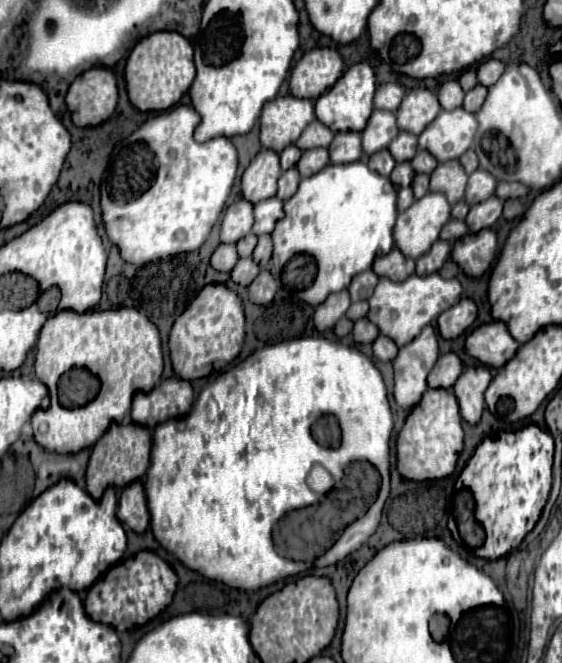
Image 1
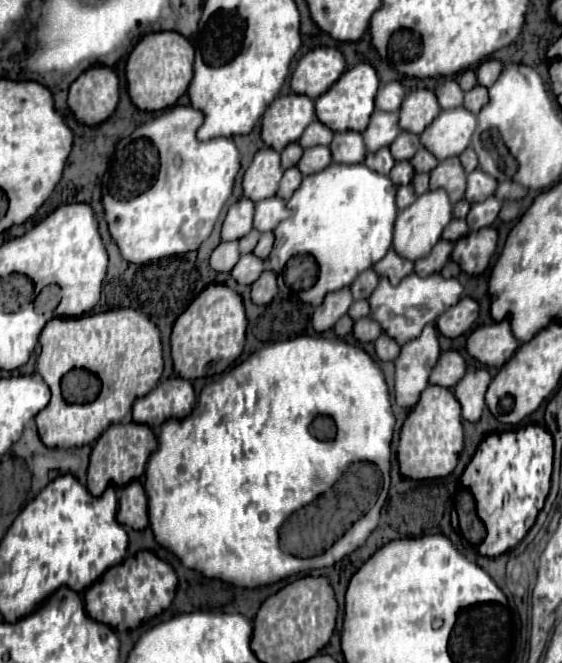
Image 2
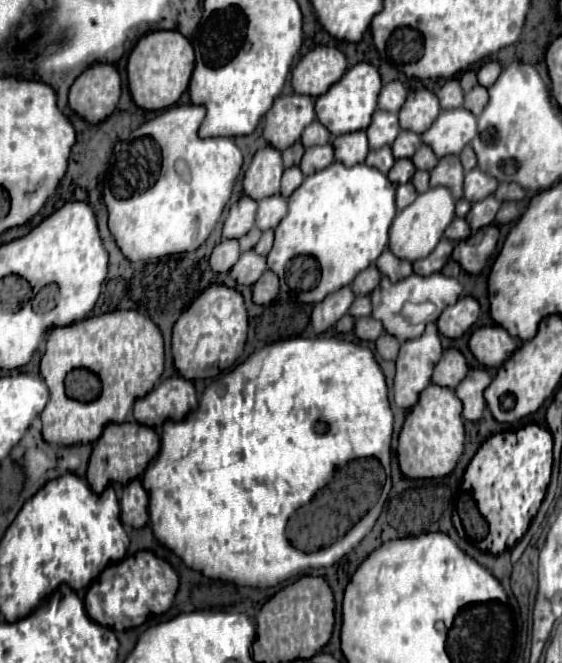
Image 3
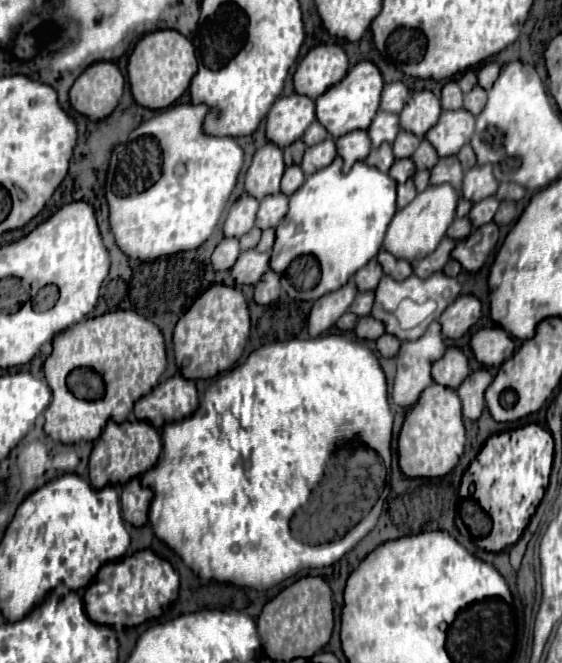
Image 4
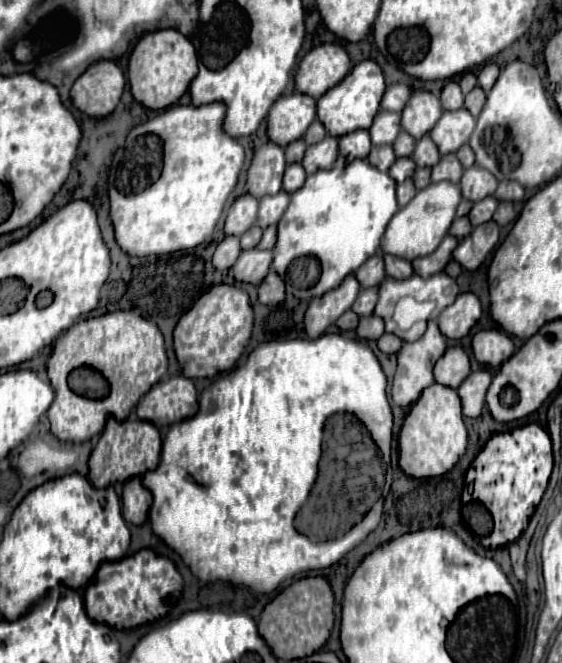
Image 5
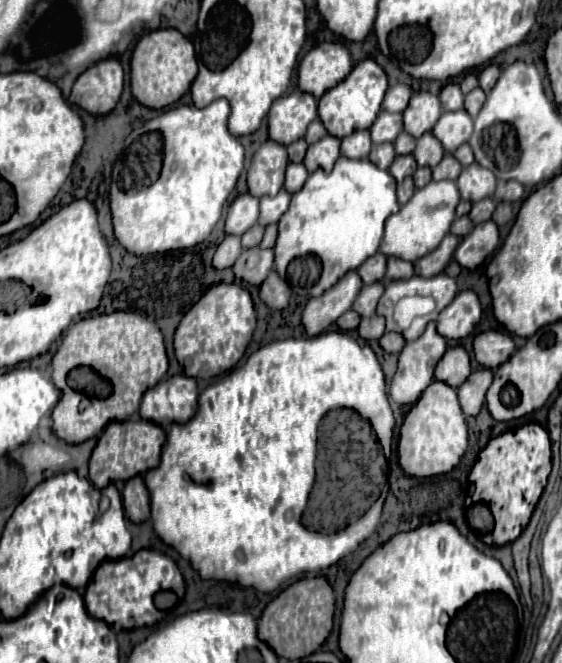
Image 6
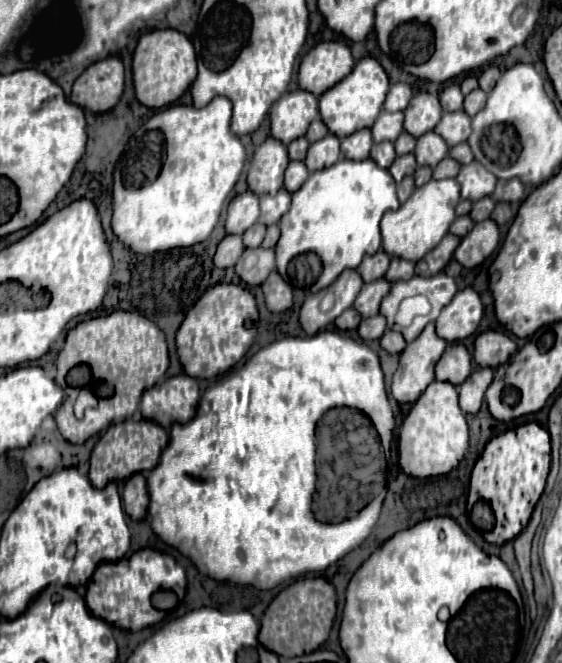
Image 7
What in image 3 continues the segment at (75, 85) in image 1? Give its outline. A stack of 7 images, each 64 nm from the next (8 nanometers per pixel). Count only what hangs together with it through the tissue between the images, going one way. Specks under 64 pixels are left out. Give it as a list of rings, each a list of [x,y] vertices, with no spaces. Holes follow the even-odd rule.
[[[94,64],[70,86],[70,108],[96,124],[108,118],[120,98],[120,74],[110,64]]]

